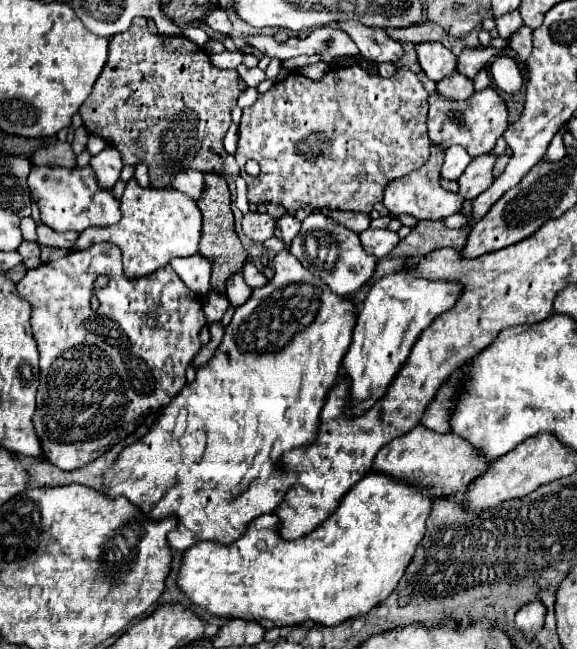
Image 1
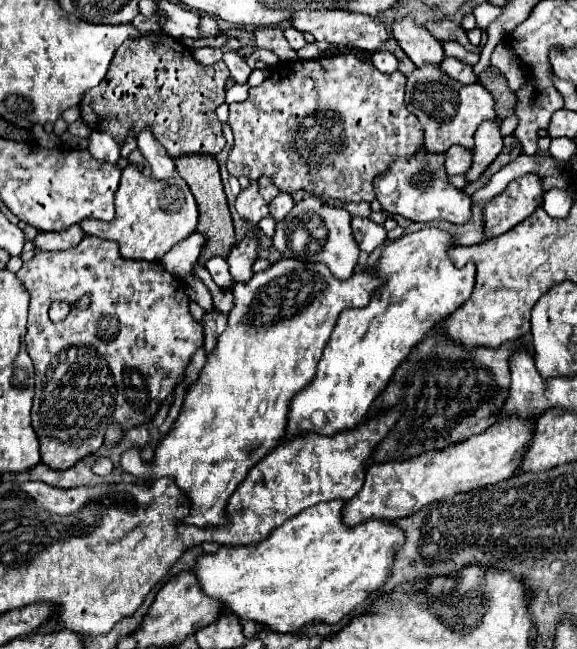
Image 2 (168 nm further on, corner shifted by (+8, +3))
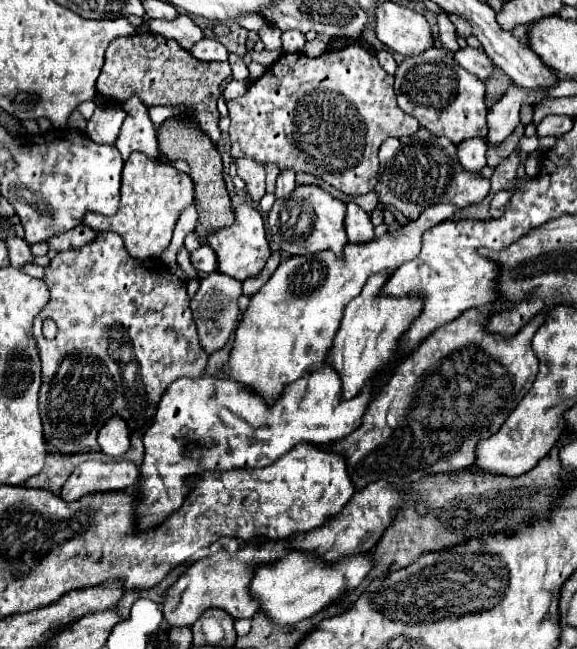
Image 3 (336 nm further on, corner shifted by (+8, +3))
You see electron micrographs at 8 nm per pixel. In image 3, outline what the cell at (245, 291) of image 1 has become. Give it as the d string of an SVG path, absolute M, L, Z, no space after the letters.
M202 244L200 248L196 248L194 252L190 252L190 260L192 260L192 266L200 272L200 274L210 274L210 272L216 272L216 256L214 252Z

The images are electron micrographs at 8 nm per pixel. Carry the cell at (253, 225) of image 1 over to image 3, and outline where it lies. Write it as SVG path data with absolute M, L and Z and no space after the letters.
M236 158L234 164L238 166L238 176L246 180L246 192L250 194L252 202L258 204L258 200L264 196L266 192L266 172L264 172L264 164L252 160L252 158Z

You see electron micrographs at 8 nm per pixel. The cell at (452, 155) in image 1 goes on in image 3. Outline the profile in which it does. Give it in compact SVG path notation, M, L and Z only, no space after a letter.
M472 138L472 140L460 142L458 158L460 158L460 164L468 170L482 170L486 166L486 140Z

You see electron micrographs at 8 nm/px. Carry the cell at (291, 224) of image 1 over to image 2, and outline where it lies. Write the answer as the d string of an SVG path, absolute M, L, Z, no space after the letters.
M278 194L268 206L270 206L270 216L272 216L276 222L280 222L280 220L284 220L284 218L290 214L290 210L294 208L294 202L292 202L292 196L288 196L288 194Z

